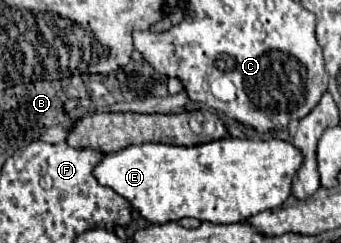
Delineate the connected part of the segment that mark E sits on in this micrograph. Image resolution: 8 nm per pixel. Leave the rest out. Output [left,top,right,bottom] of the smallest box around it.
[93,138,303,224]

